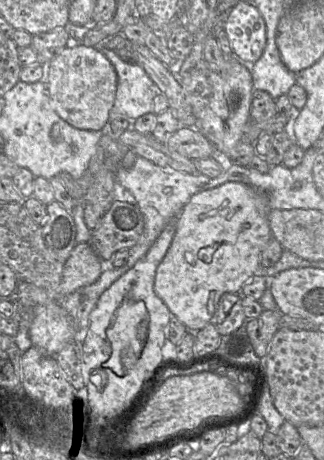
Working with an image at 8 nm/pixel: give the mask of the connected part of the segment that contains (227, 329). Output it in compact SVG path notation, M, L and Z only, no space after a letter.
M226 292L219 301L217 316L213 322L218 332L224 336L245 325L247 318L240 292Z

